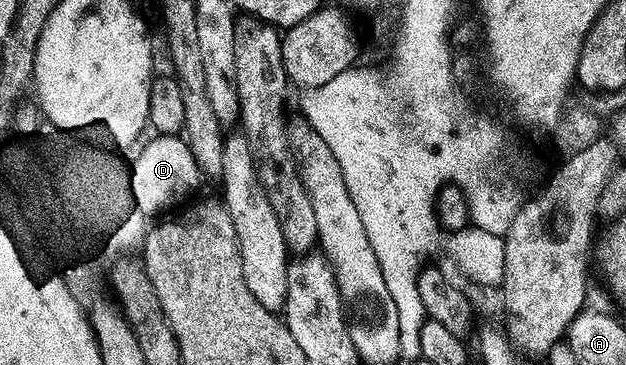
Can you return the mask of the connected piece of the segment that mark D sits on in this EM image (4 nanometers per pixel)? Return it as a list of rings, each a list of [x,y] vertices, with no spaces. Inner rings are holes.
[[[157,135],[153,139],[154,141],[147,142],[145,146],[142,144],[136,150],[137,158],[134,159],[133,165],[131,164],[129,189],[133,193],[138,214],[161,213],[164,209],[171,208],[176,201],[183,200],[200,183],[203,175],[203,169],[197,165],[185,139],[177,135]]]

